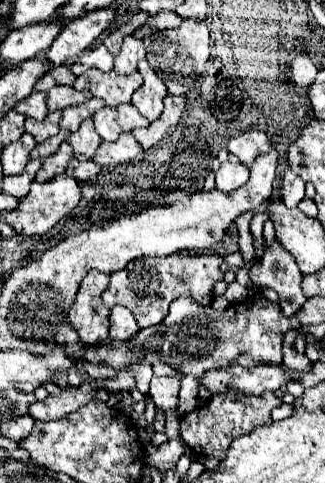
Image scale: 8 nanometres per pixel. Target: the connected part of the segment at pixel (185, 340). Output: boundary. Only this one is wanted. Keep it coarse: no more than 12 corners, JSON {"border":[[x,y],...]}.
{"border":[[263,295],[225,311],[171,303],[117,359],[161,361],[199,379],[219,367],[279,365],[299,329]]}

